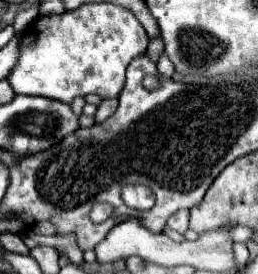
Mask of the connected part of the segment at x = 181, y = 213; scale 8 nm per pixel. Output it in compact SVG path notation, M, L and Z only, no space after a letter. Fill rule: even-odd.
M179 209L175 211L169 221L167 221L167 227L179 231L179 233L185 233L187 227L189 227L189 209Z

